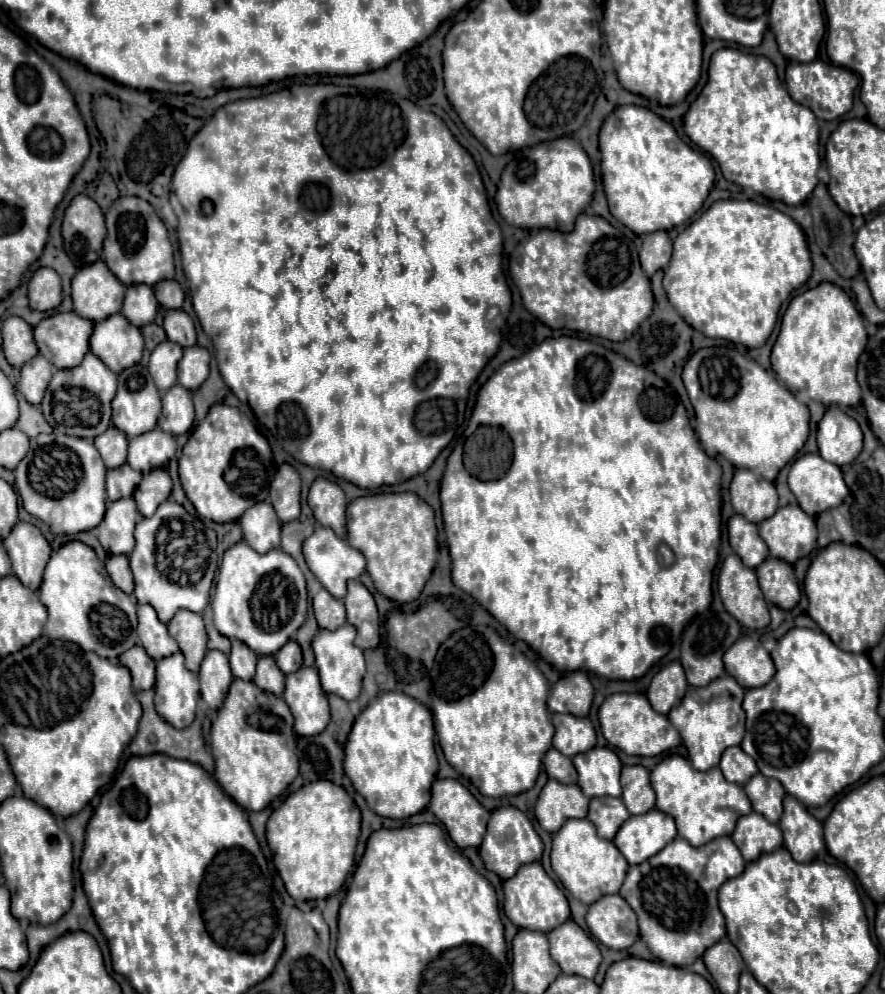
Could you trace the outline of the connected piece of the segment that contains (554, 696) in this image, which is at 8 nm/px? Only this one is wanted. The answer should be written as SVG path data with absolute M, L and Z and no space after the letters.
M567 672L553 684L551 696L547 700L549 712L587 716L593 702L593 686L585 672Z

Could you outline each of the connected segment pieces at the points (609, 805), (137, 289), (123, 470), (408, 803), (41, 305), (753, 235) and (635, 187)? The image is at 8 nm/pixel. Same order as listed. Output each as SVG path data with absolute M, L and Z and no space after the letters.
M593 798L589 804L589 816L587 816L601 838L613 840L613 834L617 834L617 826L629 818L629 812L621 798Z
M131 284L131 286L127 286L121 314L125 314L129 318L129 322L133 322L135 326L143 326L155 318L157 306L159 304L157 304L157 298L155 298L151 286Z
M129 464L107 470L107 496L109 496L109 500L131 496L133 490L137 488L137 484L141 482L141 478L143 478L143 474L133 470Z
M385 692L355 718L345 746L345 774L375 814L409 818L425 810L435 772L433 716L423 704L403 692Z
M39 268L29 280L29 306L33 310L51 310L61 304L61 278L53 268Z
M719 200L673 240L673 256L665 268L663 288L673 308L709 338L725 338L747 348L763 346L775 328L779 308L811 274L811 256L801 226L787 214L753 200Z
M619 106L605 118L599 152L609 210L635 234L669 230L687 222L703 206L715 182L709 158L683 142L669 122L643 106Z

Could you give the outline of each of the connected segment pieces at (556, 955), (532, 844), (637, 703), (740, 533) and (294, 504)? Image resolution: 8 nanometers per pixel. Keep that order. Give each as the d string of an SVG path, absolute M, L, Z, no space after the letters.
M563 922L561 926L547 932L547 938L551 956L565 974L577 974L585 978L595 976L601 964L601 952L593 938L577 922Z
M501 806L491 812L485 838L479 846L479 856L487 870L495 872L501 880L505 880L505 878L511 878L521 864L539 860L541 852L543 852L543 842L537 836L537 832L533 830L533 824L529 822L529 818L519 808Z
M619 692L607 696L599 708L599 722L605 740L631 756L657 756L681 742L677 728L667 720L665 714L657 714L643 694Z
M741 514L729 518L727 532L729 532L729 544L733 552L741 556L745 566L757 568L769 556L765 542L757 534L757 524L749 522L747 518L741 518Z
M281 464L271 482L269 498L283 524L299 518L301 512L299 492L301 492L301 480L297 470L291 464Z

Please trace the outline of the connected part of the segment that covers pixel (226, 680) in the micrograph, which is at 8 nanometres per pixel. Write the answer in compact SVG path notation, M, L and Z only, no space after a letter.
M207 650L201 662L199 680L201 680L201 698L205 700L205 704L215 710L221 708L225 694L233 682L227 656L219 650Z

